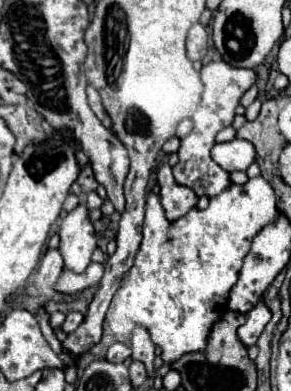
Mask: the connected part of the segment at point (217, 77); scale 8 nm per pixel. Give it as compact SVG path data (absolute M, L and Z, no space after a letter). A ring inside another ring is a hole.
M211 61L207 65L203 65L201 69L201 81L205 85L203 89L203 97L201 103L197 107L197 111L193 113L193 131L189 137L185 137L179 145L179 163L173 167L173 175L175 181L179 181L181 185L187 185L191 189L195 189L195 193L207 195L207 197L215 197L219 195L223 189L227 189L227 185L231 185L229 181L229 173L223 171L213 159L211 159L211 147L215 145L215 135L229 127L233 123L235 117L235 107L239 105L241 95L255 83L255 71L253 69L235 69L231 65L227 65L225 61Z

